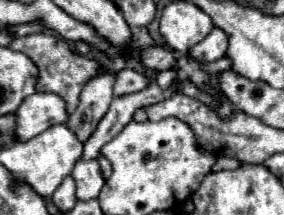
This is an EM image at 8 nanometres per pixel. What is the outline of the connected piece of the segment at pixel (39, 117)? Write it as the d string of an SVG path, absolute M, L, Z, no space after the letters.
M34 92L16 110L16 138L30 140L54 124L68 120L66 100L52 92Z

